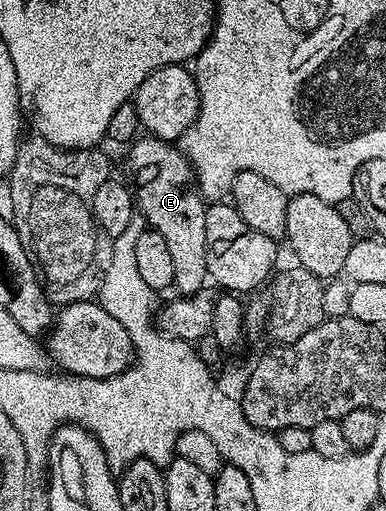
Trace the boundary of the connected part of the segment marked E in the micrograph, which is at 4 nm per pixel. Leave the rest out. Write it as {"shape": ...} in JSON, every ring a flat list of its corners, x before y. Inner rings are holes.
{"shape":[[147,135,131,142,129,149,132,150,128,153,128,165,132,168,131,184,134,186,134,200,139,216,146,222,147,228,162,235,170,251,175,292,192,297,210,281,206,267,206,201,196,184,192,162,173,142,160,141]]}

